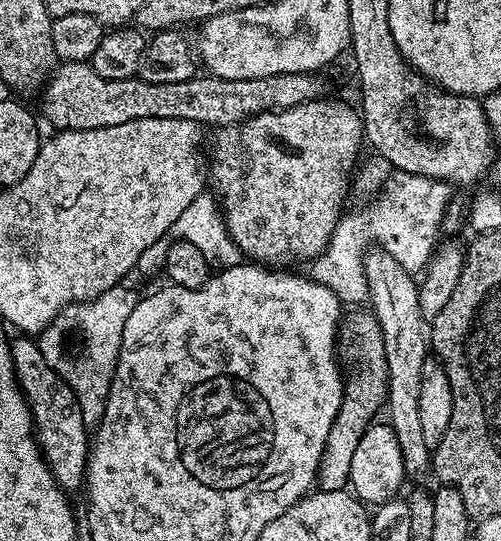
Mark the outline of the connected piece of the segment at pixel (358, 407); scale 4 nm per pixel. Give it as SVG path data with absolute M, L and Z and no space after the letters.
M353 309L344 316L339 328L339 355L347 370L344 372L345 396L339 405L339 413L327 435L327 445L317 470L316 486L323 491L343 491L349 487L351 457L359 446L359 437L374 422L377 410L386 406L389 398L389 374L383 349L383 333L377 319L369 309Z

